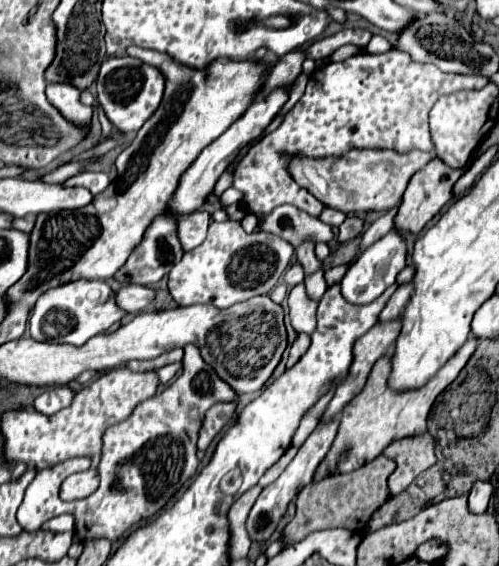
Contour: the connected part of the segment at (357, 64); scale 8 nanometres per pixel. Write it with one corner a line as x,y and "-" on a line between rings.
390,49
388,53
380,53
380,55
356,53
354,57
342,63
328,63
310,75
310,81
306,85
302,99
288,111
280,127
272,131
270,135
266,135
264,139
260,139
244,155
244,159
236,167
232,187
244,195
242,199
244,209
248,209
250,213
258,217
256,231
260,231
260,223
264,221
264,217
268,217
268,211
284,203
296,205
298,209
314,217
320,217
326,205
322,205
316,197
312,197
310,191
306,191
292,179
288,171
292,157
296,157
298,153
306,157
316,157
316,159
328,157
328,155
340,157
352,149
394,149
396,153
408,153
412,149
420,149
420,151
432,153
434,145
428,139
428,113
434,107
436,99
440,99
440,95
450,95
464,89
476,89
476,83
462,83
462,75
440,73
436,65
416,63
412,61
408,53
396,51
396,49

